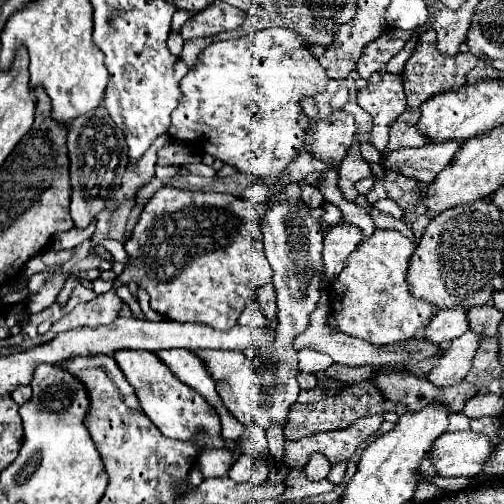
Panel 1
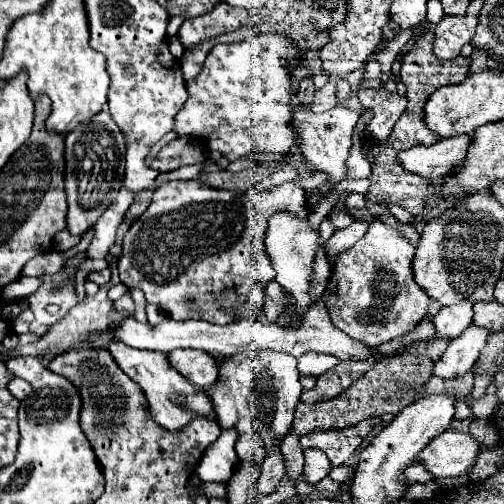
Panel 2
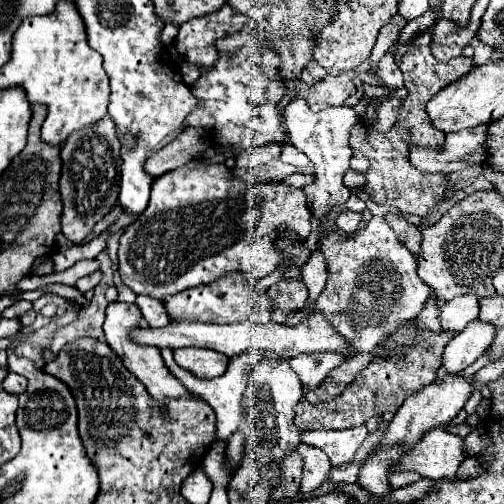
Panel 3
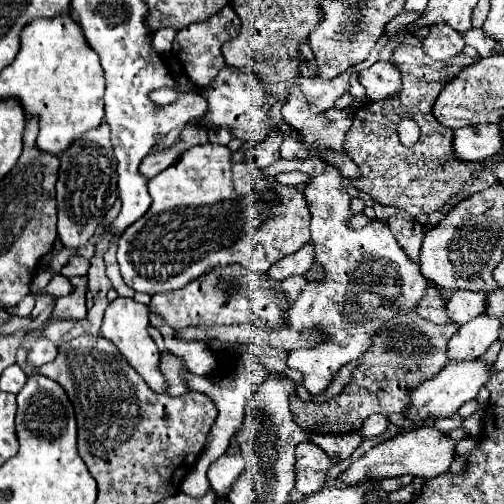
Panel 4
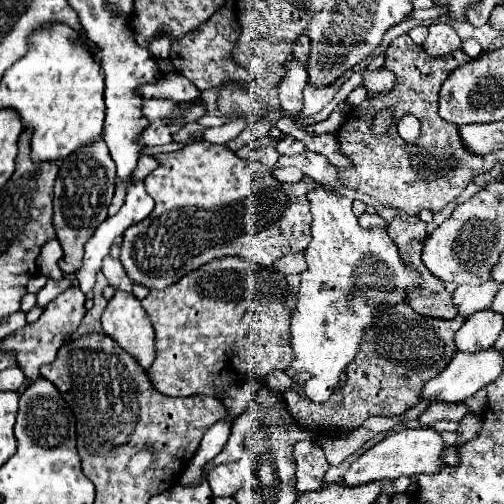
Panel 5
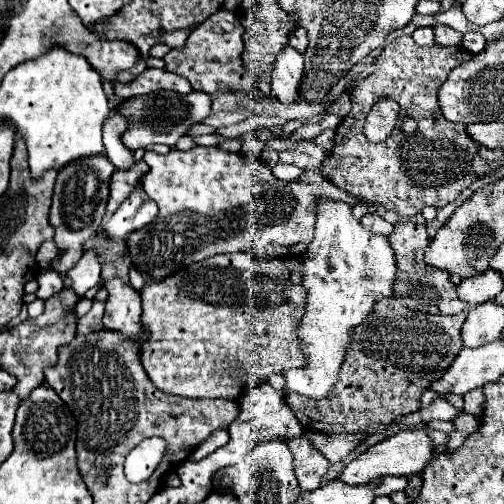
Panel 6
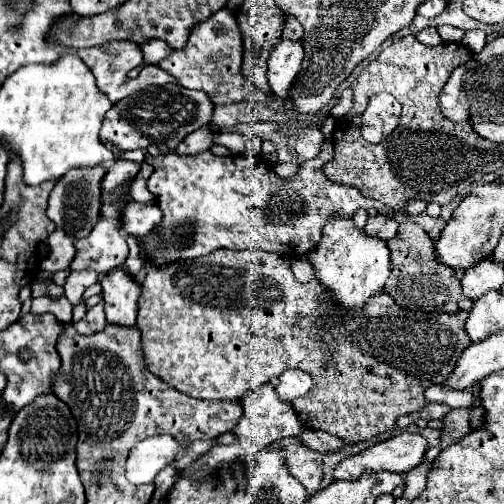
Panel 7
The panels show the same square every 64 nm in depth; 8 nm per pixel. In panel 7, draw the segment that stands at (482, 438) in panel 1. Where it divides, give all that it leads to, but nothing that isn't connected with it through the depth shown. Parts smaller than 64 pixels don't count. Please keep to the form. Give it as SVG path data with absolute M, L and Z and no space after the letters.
M402 432L402 434L396 434L384 442L378 442L370 448L366 448L364 452L360 454L354 454L346 460L342 460L336 470L334 470L334 478L336 480L358 480L362 474L366 472L396 472L396 474L406 474L410 472L412 468L420 466L424 462L424 454L428 450L428 442L422 434L412 434L412 432Z

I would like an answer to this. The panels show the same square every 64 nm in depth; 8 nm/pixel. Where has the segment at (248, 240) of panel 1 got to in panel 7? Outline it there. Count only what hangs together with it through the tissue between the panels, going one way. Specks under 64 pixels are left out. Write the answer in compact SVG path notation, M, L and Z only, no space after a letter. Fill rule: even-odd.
M326 140L326 142L322 144L320 156L314 158L314 160L304 162L304 164L300 166L300 170L298 170L296 176L292 176L292 178L278 178L278 176L274 174L274 170L272 170L266 162L258 162L258 164L256 164L256 158L252 158L252 156L216 156L212 150L200 152L200 154L196 154L196 156L180 156L180 154L166 154L166 156L164 156L164 154L158 154L158 156L152 156L152 154L146 154L144 160L146 160L150 166L154 166L154 172L152 172L152 176L148 178L148 190L154 194L156 204L160 206L160 210L162 210L164 216L162 216L160 228L156 228L156 232L150 232L148 236L140 238L140 244L142 244L140 256L142 256L142 260L150 260L150 264L164 266L164 264L180 262L180 260L194 260L194 258L198 258L198 256L210 254L210 252L220 250L220 248L228 248L228 250L250 250L250 248L256 248L256 250L264 250L264 252L278 252L278 254L288 254L288 256L302 256L302 254L308 254L308 252L320 242L320 238L322 238L322 226L328 222L328 218L332 216L332 212L334 212L334 214L340 214L340 216L344 216L344 218L352 218L352 214L354 214L358 208L364 208L364 210L376 208L376 210L382 212L382 214L396 214L396 212L390 212L384 204L380 204L380 202L376 202L376 200L364 198L364 196L362 196L356 188L352 188L352 186L342 186L342 184L330 182L330 180L324 176L322 166L332 160L333 157L333 144L330 140ZM190 230L192 230L190 240L188 240L188 242L182 242L182 238L184 238L186 232L190 232Z

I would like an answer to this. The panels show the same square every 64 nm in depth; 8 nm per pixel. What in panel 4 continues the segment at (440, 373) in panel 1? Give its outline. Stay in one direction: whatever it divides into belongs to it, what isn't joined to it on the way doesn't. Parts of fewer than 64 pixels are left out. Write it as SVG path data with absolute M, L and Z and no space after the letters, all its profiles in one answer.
M486 314L476 316L468 324L460 326L458 332L448 342L448 360L476 360L480 358L490 344L498 340L500 320Z

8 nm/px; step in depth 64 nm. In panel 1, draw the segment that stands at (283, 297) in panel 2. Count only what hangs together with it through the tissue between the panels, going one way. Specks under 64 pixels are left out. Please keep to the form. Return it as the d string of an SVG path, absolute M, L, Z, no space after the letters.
M264 284L256 290L256 302L268 320L276 320L276 292L272 284Z

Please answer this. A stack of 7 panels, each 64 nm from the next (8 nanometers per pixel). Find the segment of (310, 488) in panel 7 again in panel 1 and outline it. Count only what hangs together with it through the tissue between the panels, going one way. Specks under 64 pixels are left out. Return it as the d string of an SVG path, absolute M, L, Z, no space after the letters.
M314 454L314 456L310 458L310 462L308 462L308 466L304 468L304 472L306 472L308 480L314 480L314 482L324 480L324 478L328 476L328 472L330 472L330 462L328 462L324 456Z

